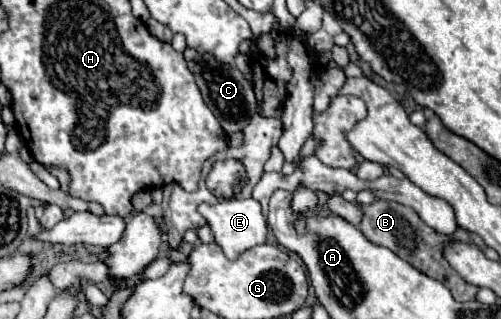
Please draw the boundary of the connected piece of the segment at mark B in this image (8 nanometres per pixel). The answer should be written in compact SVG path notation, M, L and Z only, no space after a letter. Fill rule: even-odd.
M378 200L374 204L360 206L360 208L364 212L360 232L372 244L378 244L378 246L392 250L396 256L400 256L402 260L412 264L416 270L442 282L446 288L450 288L454 298L458 298L460 302L468 302L468 300L476 298L478 288L462 282L462 278L458 278L458 272L450 270L450 266L446 266L446 260L442 258L442 254L438 254L438 242L446 242L446 236L440 236L436 230L426 226L414 210L410 210L408 206L402 206L398 202L390 202L390 200Z

